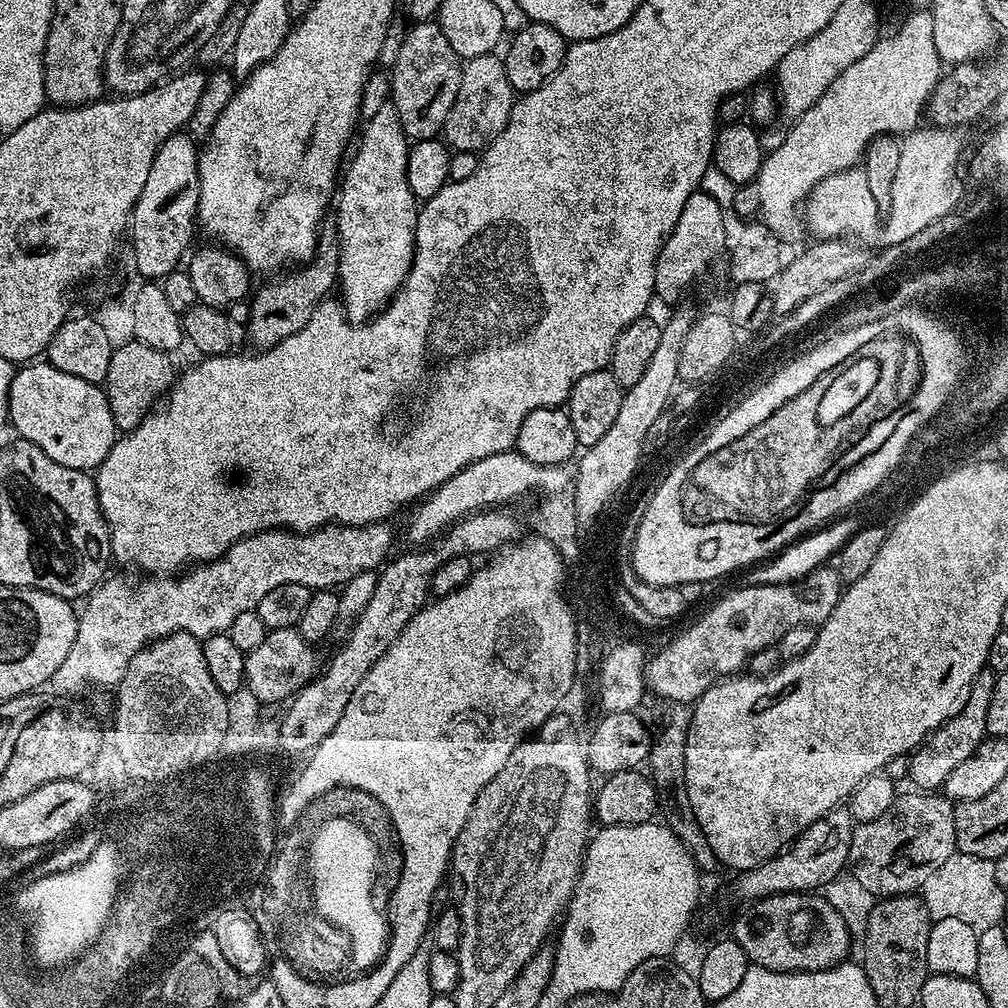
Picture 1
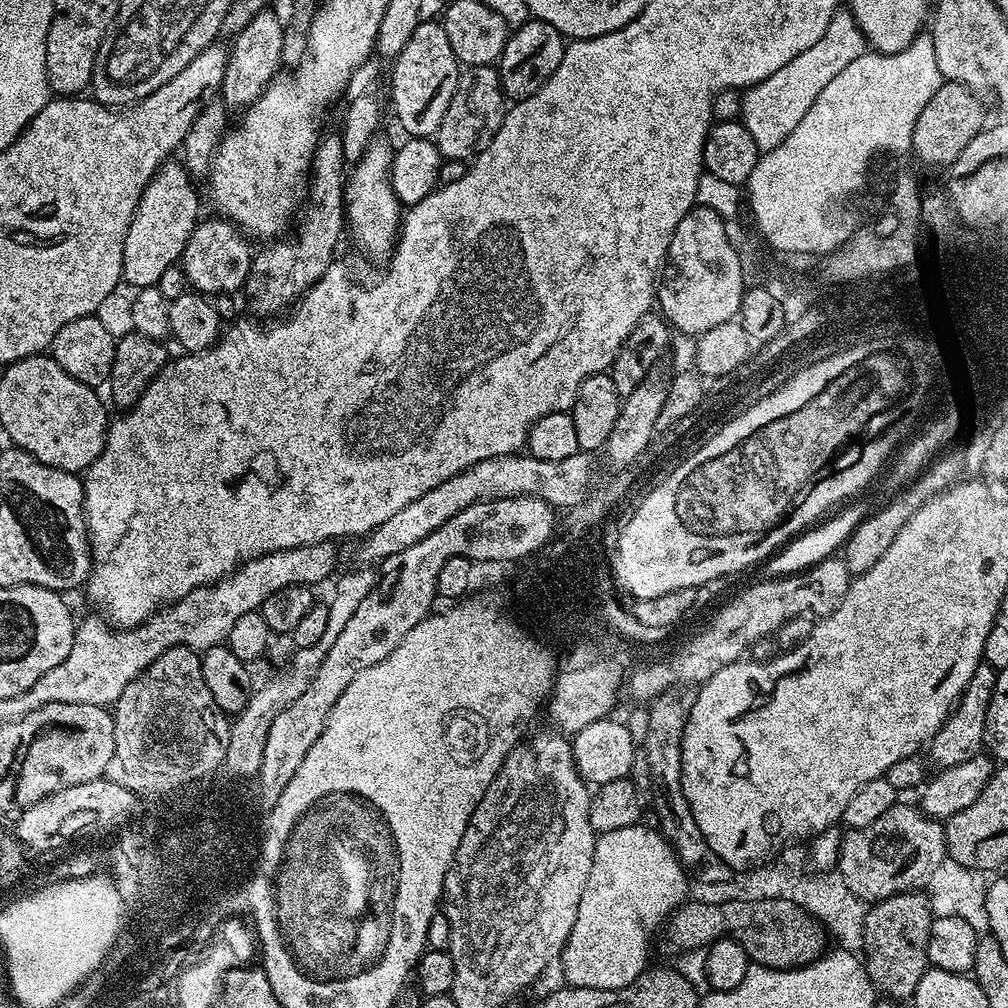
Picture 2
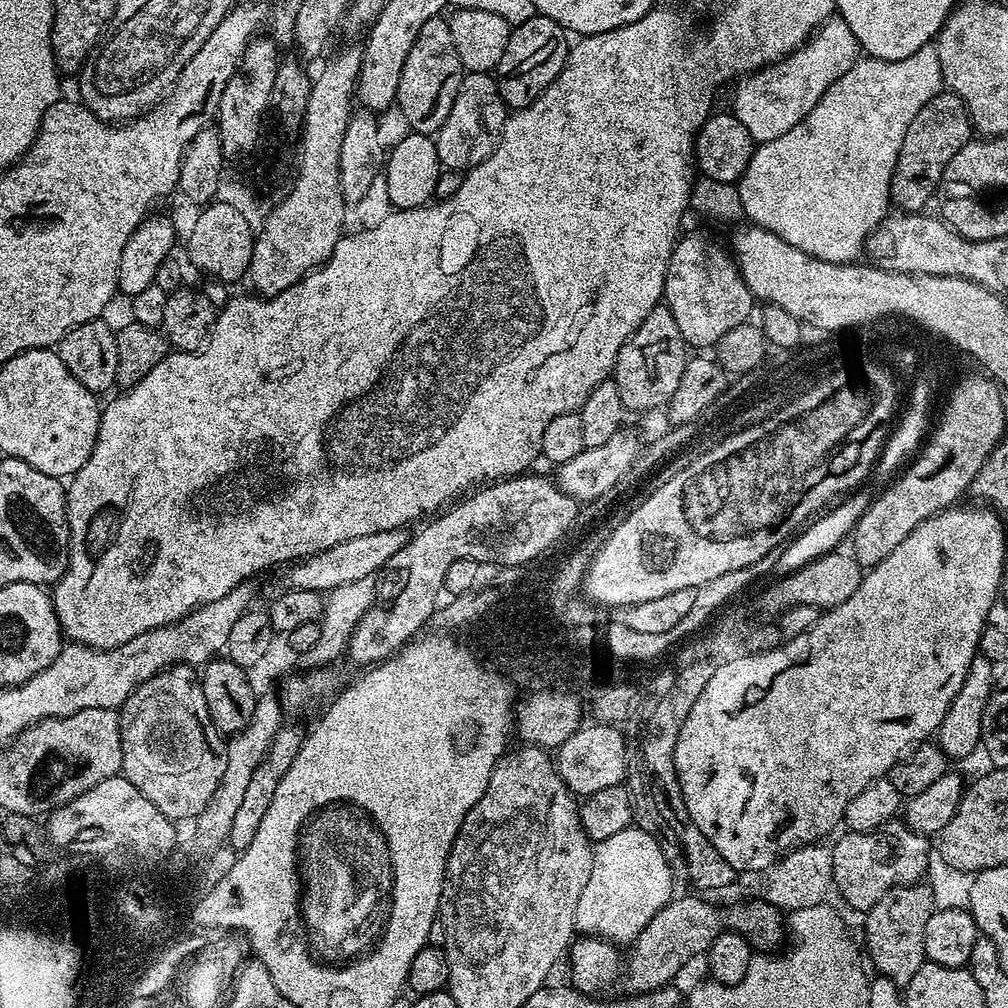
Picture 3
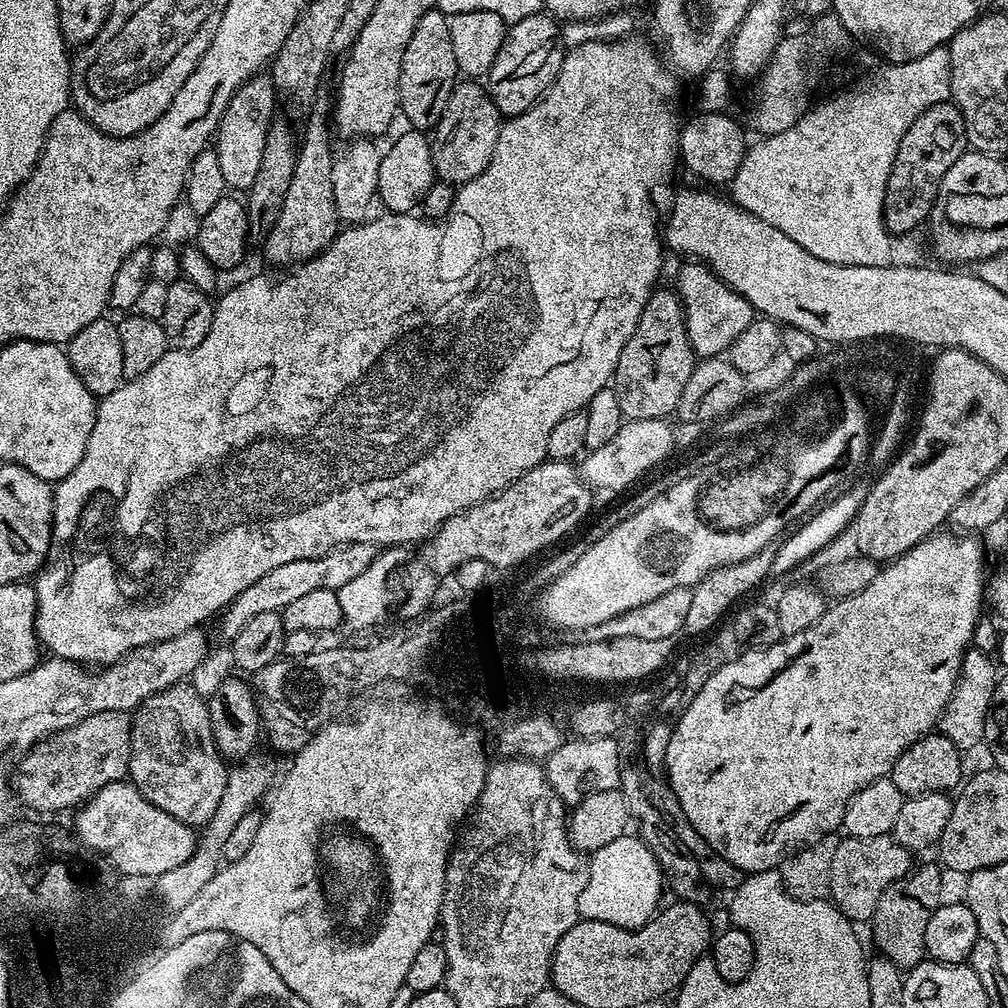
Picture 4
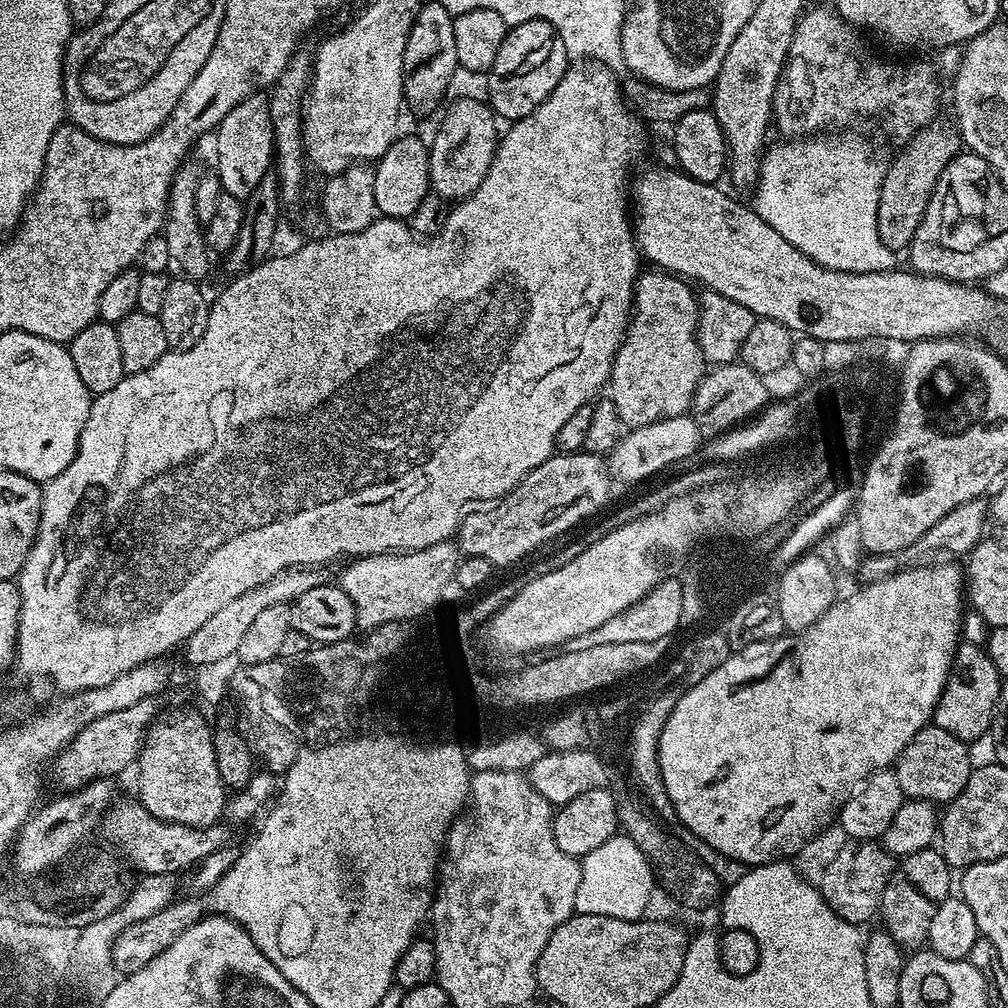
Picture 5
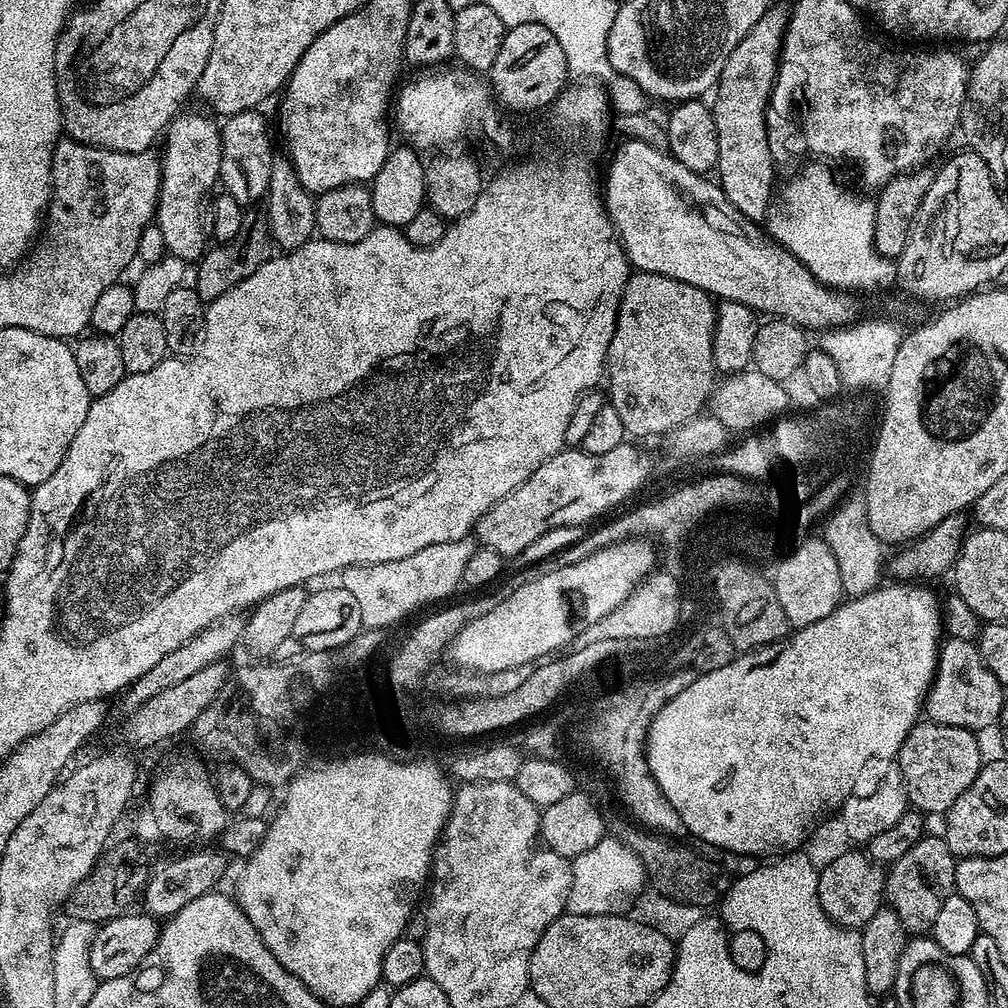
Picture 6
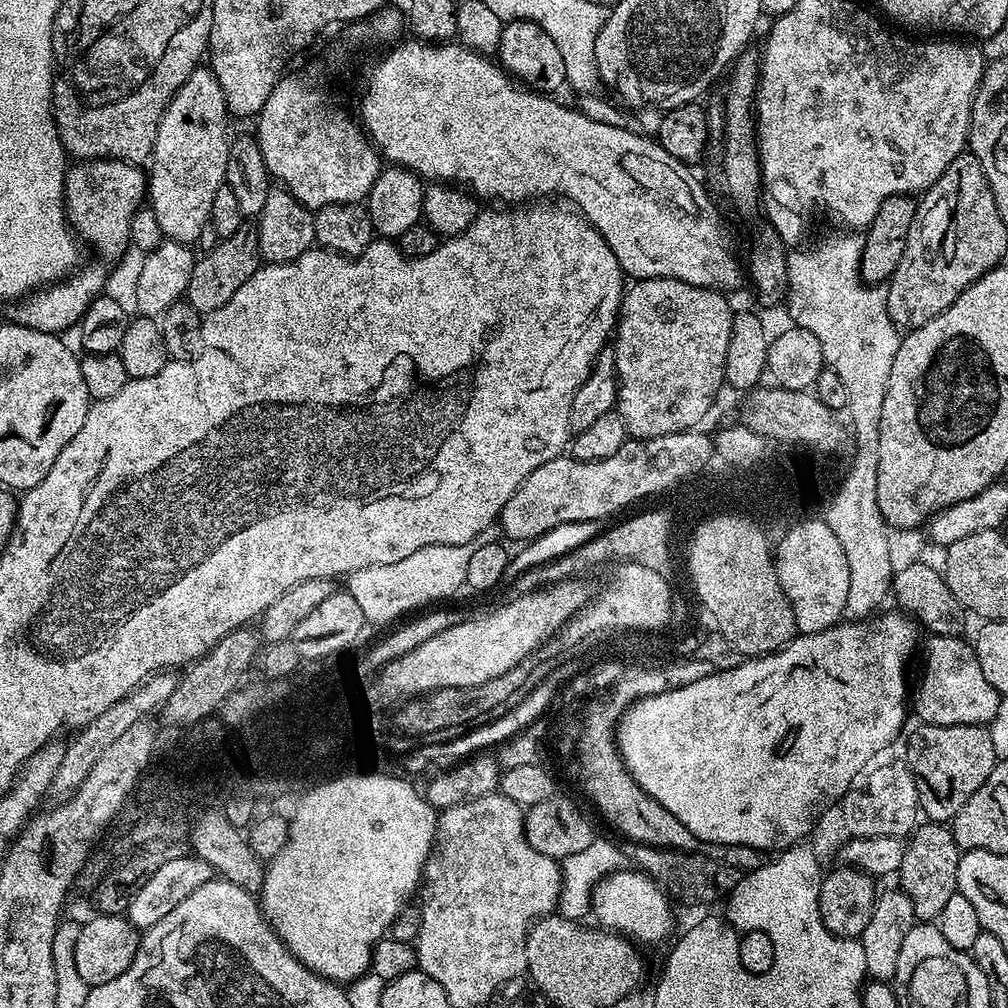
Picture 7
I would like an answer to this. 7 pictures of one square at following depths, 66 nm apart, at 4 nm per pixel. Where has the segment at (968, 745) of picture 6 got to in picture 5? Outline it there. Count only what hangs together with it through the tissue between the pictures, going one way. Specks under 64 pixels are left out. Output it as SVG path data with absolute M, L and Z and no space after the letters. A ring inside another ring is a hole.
M934 722L918 730L896 759L894 771L898 786L902 786L905 797L910 800L925 800L937 806L947 806L966 786L974 767L969 745L959 740L950 730L942 730Z

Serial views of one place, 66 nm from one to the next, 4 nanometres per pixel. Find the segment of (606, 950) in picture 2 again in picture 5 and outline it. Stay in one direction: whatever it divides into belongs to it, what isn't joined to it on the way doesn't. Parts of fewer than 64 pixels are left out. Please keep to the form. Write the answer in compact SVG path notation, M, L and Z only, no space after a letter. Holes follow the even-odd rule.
M623 834L612 836L598 850L590 850L580 860L580 881L574 906L579 914L598 914L623 920L639 920L645 915L652 900L654 877L648 859L634 846L634 842Z

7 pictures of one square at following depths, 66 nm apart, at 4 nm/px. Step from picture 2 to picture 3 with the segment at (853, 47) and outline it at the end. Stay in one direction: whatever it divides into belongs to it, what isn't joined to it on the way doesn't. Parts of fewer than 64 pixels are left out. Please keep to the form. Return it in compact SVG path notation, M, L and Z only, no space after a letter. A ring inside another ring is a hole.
M839 16L829 17L805 45L796 49L791 56L768 65L766 69L760 69L743 77L734 86L737 87L734 90L733 106L731 105L732 113L749 131L753 143L761 145L768 141L774 141L786 134L787 131L792 130L798 122L804 120L806 114L817 105L819 98L822 98L822 94L842 74L850 70L850 66L856 64L859 58L860 47L850 26Z

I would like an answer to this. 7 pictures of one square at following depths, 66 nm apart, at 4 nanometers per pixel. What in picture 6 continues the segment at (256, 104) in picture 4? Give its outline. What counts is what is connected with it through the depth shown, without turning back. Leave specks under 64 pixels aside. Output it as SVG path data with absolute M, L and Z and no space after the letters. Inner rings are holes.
M249 110L234 112L223 121L220 128L221 168L219 183L228 191L229 201L237 200L243 206L256 206L268 194L270 166L274 149L268 137L268 124L264 121L263 111Z

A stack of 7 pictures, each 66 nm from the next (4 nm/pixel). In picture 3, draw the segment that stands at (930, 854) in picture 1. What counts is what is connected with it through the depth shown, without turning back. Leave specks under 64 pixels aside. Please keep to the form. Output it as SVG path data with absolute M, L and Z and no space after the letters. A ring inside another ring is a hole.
M893 818L873 832L844 830L836 838L836 844L831 845L833 878L839 899L852 908L870 909L882 894L925 879L930 859L929 837L908 827L903 819Z

